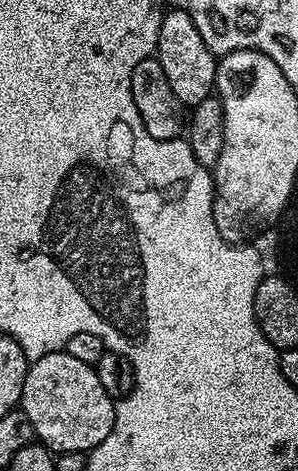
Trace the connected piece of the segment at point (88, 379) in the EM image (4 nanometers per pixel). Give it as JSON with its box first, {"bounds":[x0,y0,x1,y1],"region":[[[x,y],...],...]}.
{"bounds":[20,349,116,453],"region":[[[65,349],[48,353],[44,357],[33,360],[27,366],[20,410],[28,417],[37,442],[44,447],[49,447],[51,452],[81,451],[88,453],[96,445],[100,445],[100,441],[104,441],[104,437],[112,433],[115,406],[116,400],[108,393],[108,389],[104,389],[104,385],[100,385],[97,370],[89,363],[76,361],[76,357],[69,355]]]}

